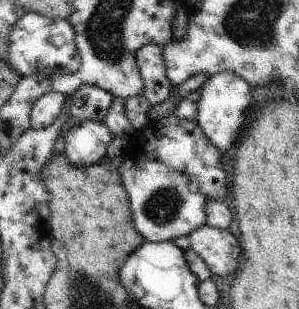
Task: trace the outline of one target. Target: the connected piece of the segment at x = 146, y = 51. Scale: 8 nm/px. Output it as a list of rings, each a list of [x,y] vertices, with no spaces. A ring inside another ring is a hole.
[[[158,42],[143,46],[136,53],[136,62],[143,81],[142,95],[149,99],[151,106],[165,101],[173,89],[166,74],[162,48]]]

